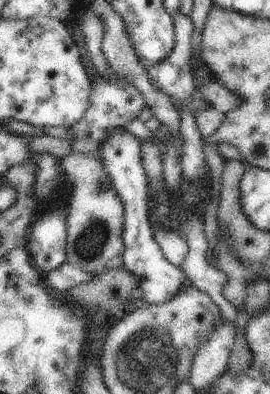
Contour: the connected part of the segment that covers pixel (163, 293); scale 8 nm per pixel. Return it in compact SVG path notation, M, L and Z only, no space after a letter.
M127 129L115 131L99 147L98 155L104 171L110 177L113 188L121 199L124 208L122 239L124 242L123 265L138 280L143 291L144 306L160 305L169 302L192 286L180 267L169 263L161 252L161 247L153 238L152 224L148 212L148 177L143 171L140 159L140 139Z

